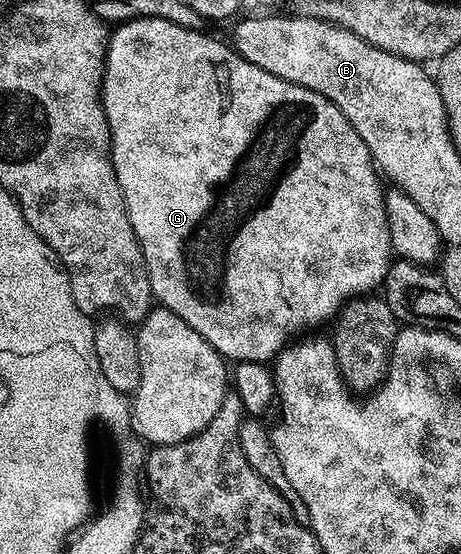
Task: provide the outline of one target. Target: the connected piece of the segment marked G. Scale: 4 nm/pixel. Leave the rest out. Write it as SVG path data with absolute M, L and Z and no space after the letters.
M132 18L110 33L109 51L105 53L105 78L101 81L101 103L111 132L113 167L125 197L131 228L135 228L145 257L154 299L195 328L195 332L214 346L222 358L234 363L268 363L297 336L292 334L329 317L332 319L349 299L368 295L384 283L394 253L388 234L387 212L384 211L387 190L377 179L379 170L367 144L363 144L363 136L355 132L347 116L343 116L331 100L319 96L319 92L271 76L271 72L263 72L263 68L243 60L232 45L224 46L219 39L205 33L162 18Z

